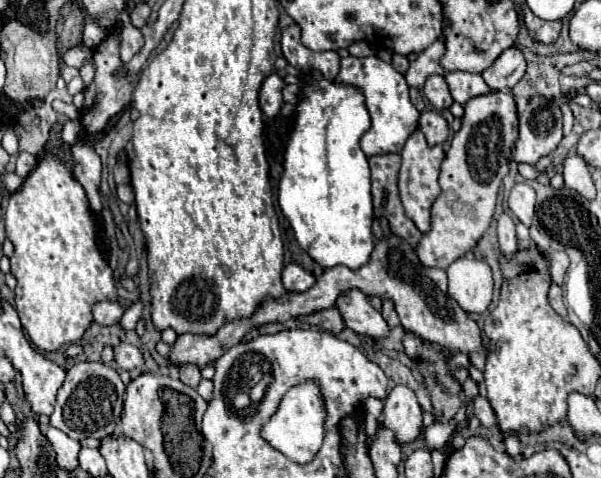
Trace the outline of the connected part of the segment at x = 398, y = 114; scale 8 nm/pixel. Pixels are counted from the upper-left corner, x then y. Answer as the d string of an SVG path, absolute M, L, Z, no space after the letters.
M349 55L341 59L341 69L335 81L359 89L365 97L365 107L371 117L371 127L359 139L363 153L367 157L385 155L385 153L401 153L407 137L417 129L417 123L419 123L419 111L409 101L409 85L405 83L405 77L379 57L351 57Z

